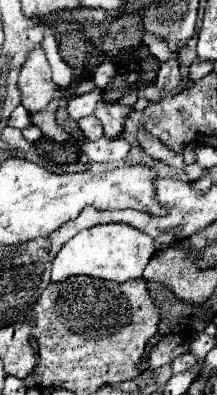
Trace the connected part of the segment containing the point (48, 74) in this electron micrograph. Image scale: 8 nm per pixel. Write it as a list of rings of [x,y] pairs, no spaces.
[[[34,48],[26,58],[18,86],[22,88],[22,106],[28,112],[36,114],[50,104],[58,86],[52,82],[52,70],[42,48]]]

